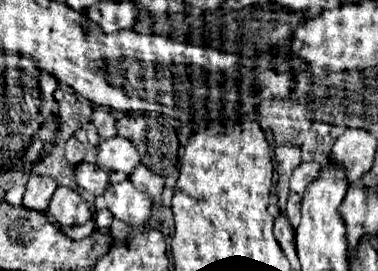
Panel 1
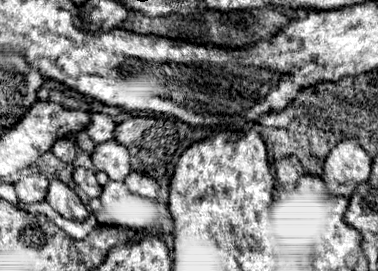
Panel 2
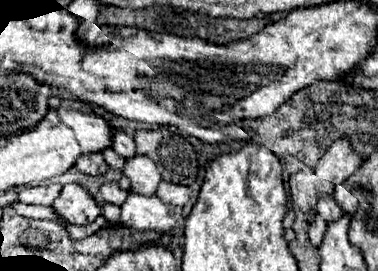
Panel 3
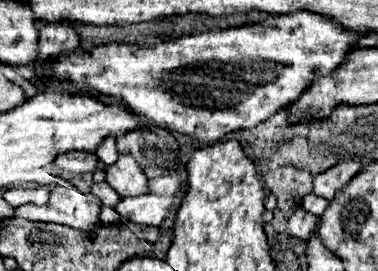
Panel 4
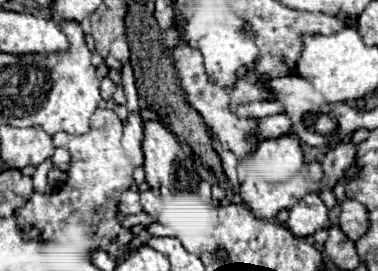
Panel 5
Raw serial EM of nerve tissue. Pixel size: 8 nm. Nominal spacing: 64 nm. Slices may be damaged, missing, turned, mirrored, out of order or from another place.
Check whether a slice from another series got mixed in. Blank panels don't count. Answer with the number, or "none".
5

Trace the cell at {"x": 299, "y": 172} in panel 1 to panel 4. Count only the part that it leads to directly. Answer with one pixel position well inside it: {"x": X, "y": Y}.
{"x": 316, "y": 206}

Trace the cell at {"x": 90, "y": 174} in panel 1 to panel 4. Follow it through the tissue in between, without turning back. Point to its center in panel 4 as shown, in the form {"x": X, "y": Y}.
{"x": 109, "y": 197}

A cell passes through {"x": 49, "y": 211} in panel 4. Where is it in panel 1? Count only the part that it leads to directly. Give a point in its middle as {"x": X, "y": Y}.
{"x": 67, "y": 206}

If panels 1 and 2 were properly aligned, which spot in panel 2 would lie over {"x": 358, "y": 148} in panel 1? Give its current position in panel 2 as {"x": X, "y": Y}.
{"x": 353, "y": 157}

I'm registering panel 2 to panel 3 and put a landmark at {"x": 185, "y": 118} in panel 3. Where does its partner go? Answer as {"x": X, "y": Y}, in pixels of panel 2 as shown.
{"x": 185, "y": 110}

